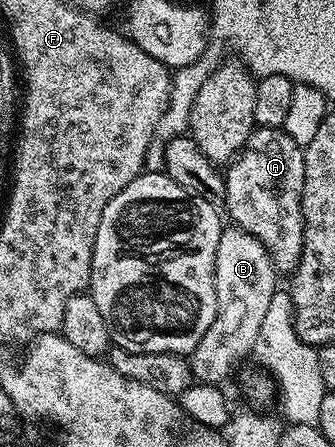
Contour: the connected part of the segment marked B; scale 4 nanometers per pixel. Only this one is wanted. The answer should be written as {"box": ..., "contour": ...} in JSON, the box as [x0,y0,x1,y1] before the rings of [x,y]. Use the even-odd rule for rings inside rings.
{"box":[188,227,279,386],"contour":[[[236,227],[222,228],[219,251],[215,251],[217,314],[211,327],[207,327],[207,335],[199,339],[188,358],[189,367],[198,382],[220,386],[232,375],[241,357],[258,348],[271,295],[279,291],[277,280],[278,271],[263,243],[259,243],[255,235]]]}

